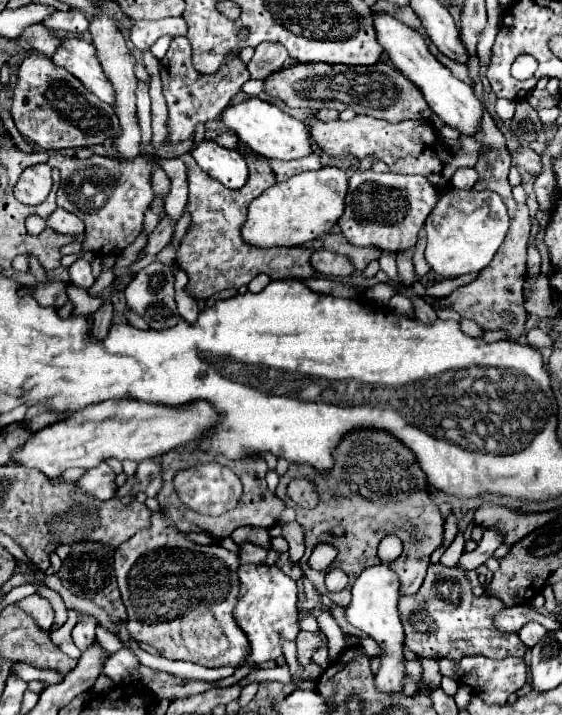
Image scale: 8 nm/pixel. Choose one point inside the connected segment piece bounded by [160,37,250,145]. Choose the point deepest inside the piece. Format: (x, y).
(193, 98)

